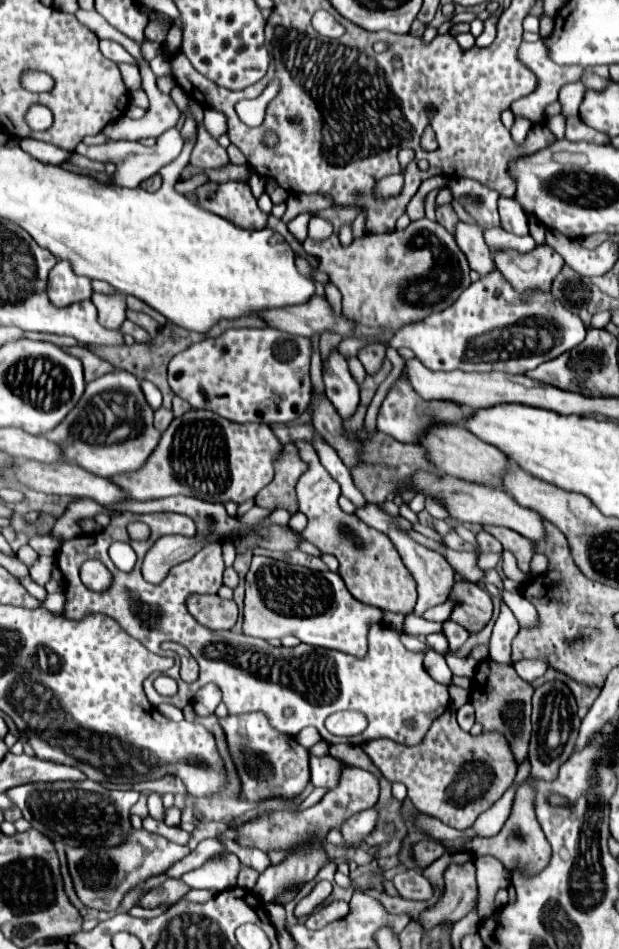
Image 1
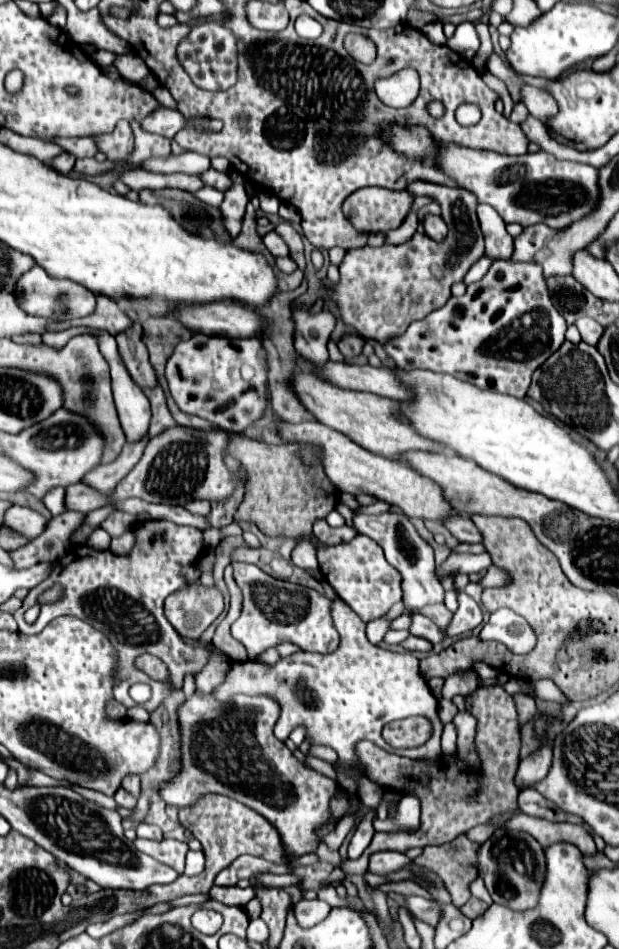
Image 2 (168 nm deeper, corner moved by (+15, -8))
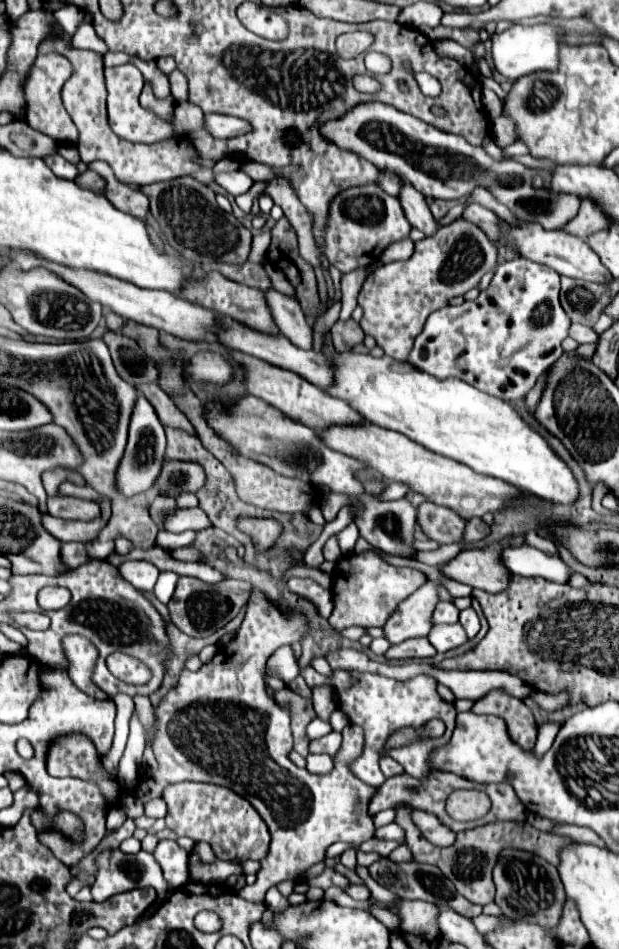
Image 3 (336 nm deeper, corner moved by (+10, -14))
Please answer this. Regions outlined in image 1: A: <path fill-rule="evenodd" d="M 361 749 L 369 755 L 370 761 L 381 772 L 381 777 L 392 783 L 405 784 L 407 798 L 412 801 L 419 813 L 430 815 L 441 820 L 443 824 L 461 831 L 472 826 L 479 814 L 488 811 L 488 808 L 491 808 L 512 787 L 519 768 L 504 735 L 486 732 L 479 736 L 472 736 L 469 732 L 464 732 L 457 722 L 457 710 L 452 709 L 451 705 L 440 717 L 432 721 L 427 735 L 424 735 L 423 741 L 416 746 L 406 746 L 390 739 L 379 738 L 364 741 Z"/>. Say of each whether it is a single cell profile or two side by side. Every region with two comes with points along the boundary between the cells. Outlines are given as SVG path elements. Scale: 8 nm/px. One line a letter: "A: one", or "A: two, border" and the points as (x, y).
A: one

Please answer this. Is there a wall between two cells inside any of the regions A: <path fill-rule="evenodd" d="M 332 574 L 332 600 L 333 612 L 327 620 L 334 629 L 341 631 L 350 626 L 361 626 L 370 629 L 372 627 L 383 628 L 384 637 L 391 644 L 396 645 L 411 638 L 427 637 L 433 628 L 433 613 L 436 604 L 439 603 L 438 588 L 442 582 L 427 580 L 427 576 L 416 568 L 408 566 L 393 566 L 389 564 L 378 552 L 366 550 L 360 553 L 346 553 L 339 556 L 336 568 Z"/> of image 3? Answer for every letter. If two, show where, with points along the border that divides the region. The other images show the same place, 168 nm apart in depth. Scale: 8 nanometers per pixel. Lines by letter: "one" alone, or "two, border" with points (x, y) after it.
A: two, border (427, 581), (423, 582), (395, 608), (383, 624), (383, 627)

